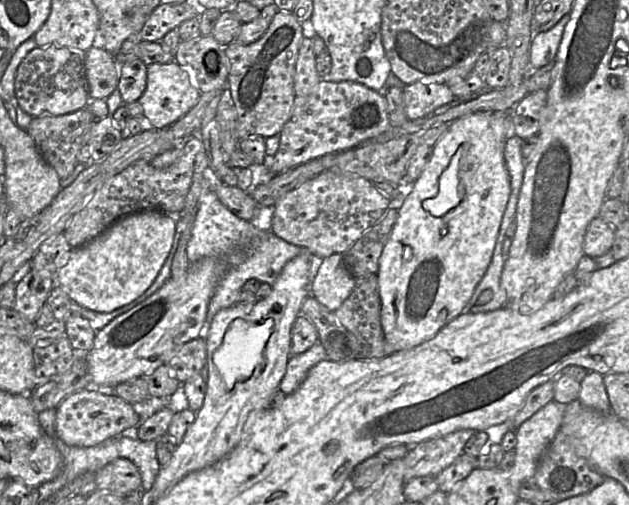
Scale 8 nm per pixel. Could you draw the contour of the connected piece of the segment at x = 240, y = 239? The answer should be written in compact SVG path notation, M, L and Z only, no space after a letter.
M205 188L200 196L200 204L192 228L191 238L187 245L187 257L191 265L205 258L217 260L220 274L218 284L208 306L204 331L208 329L217 312L235 305L238 296L242 292L242 286L248 280L256 279L260 283L266 283L272 286L284 266L294 257L302 252L306 252L306 250L301 247L292 245L278 238L271 231L265 231L255 227L255 220L257 218L258 208L257 215L250 221L238 218L220 202L215 192L210 188Z

